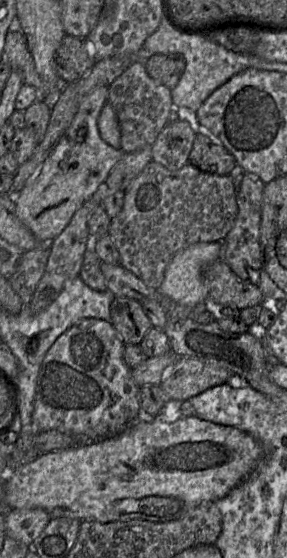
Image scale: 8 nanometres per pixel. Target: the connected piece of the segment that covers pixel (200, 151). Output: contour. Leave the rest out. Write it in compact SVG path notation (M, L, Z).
M204 130L196 132L189 163L214 175L229 175L237 164L231 152Z

